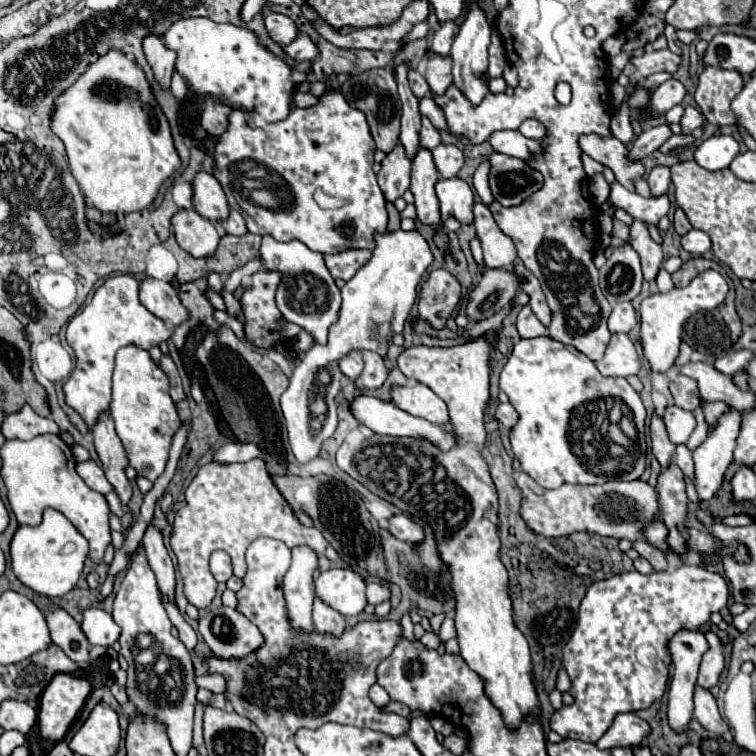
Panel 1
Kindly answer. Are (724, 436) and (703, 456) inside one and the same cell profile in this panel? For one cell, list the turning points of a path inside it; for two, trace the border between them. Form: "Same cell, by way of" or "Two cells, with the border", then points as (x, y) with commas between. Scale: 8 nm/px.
Same cell, by way of (713, 447)

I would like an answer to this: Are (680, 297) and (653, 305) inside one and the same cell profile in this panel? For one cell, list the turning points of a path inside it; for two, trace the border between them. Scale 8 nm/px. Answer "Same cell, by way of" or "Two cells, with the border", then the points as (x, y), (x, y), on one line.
Same cell, by way of (666, 302)

